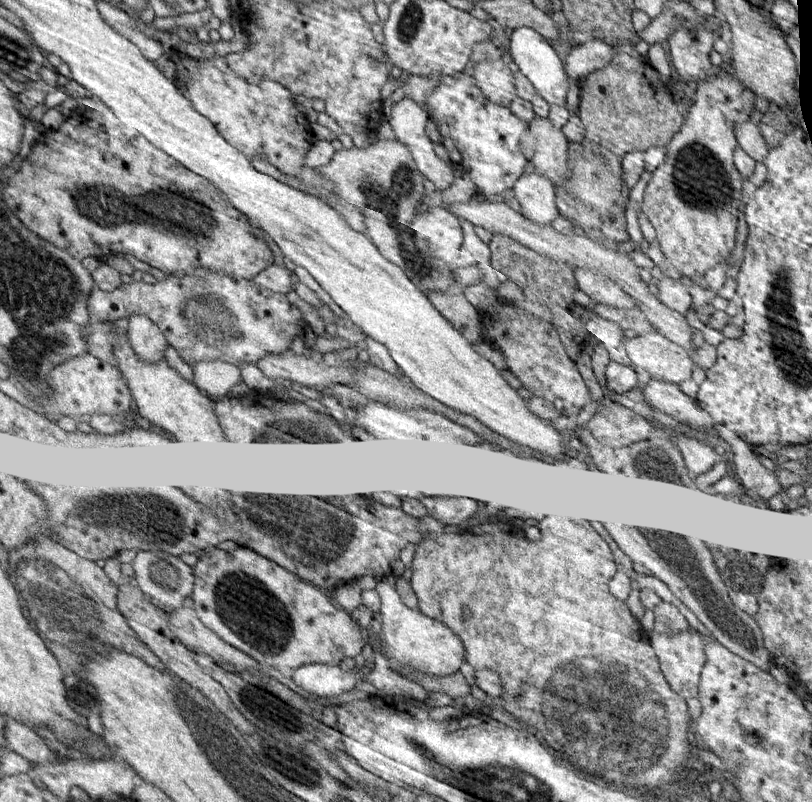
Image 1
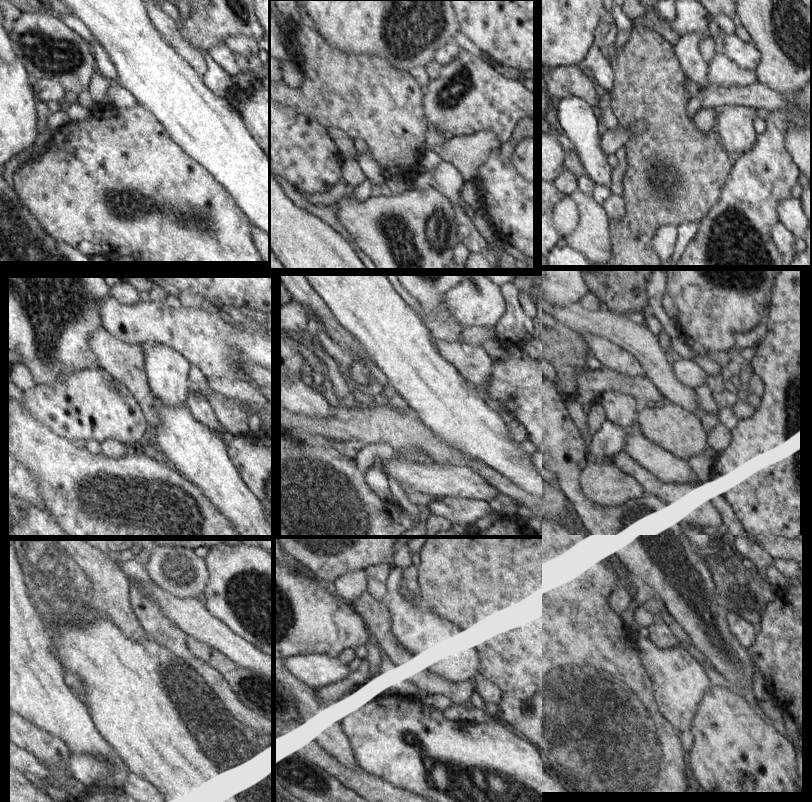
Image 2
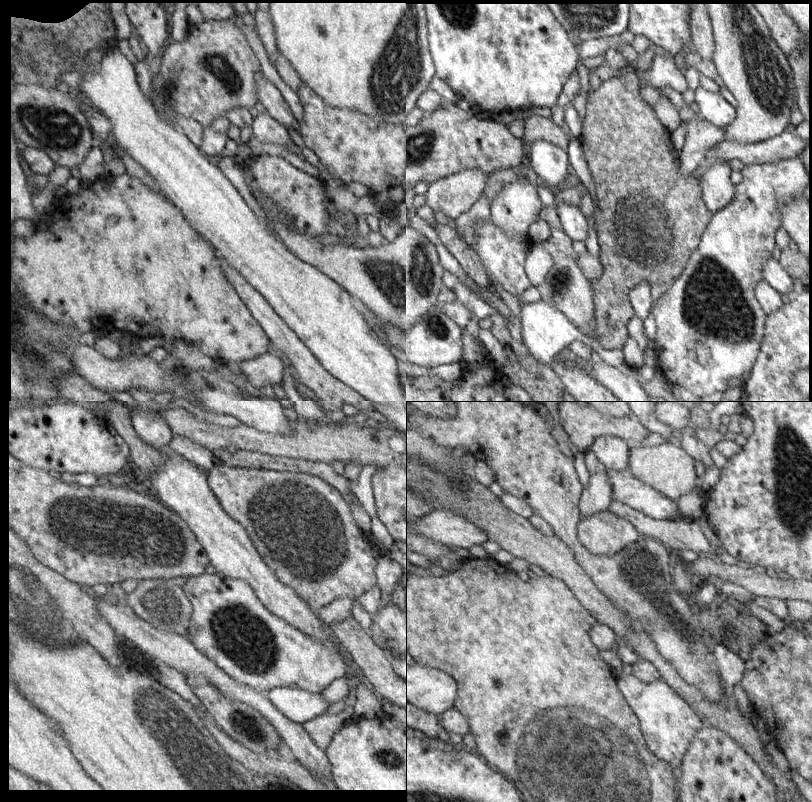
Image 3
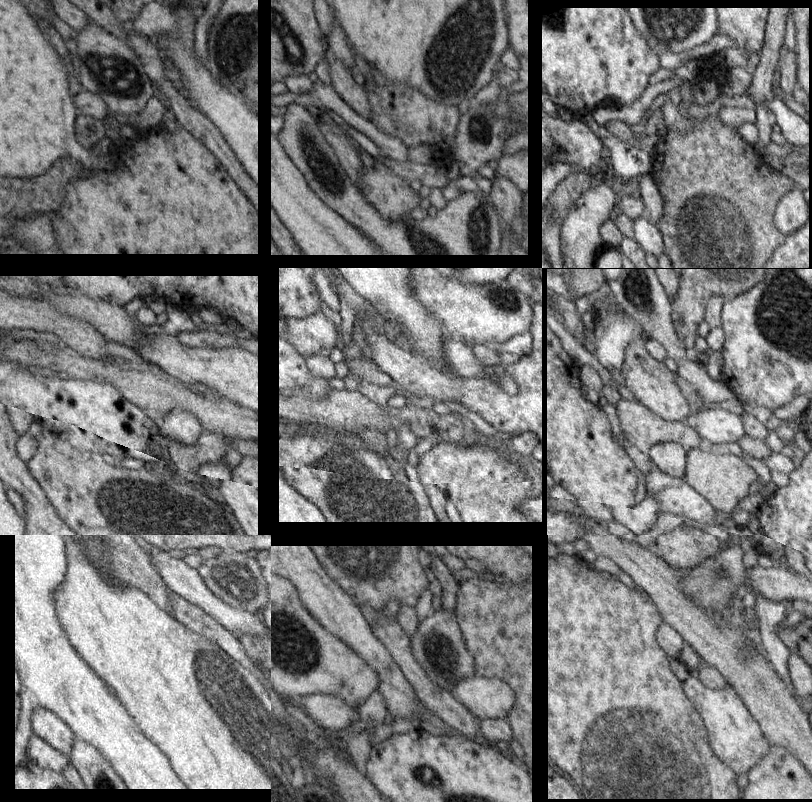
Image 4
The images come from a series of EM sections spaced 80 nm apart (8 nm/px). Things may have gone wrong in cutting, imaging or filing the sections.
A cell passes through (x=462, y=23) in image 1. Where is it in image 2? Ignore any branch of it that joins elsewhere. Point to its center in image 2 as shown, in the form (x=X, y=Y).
(x=470, y=96)

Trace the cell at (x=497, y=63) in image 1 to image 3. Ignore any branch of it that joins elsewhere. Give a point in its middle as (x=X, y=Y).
(x=513, y=211)

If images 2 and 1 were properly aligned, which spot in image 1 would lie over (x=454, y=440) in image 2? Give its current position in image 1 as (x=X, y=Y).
(x=441, y=391)

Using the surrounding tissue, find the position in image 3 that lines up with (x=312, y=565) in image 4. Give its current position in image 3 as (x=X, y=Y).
(x=260, y=561)

